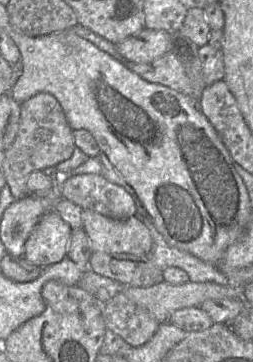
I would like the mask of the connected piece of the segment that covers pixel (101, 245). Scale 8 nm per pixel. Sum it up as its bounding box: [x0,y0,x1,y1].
[82,210,153,256]

